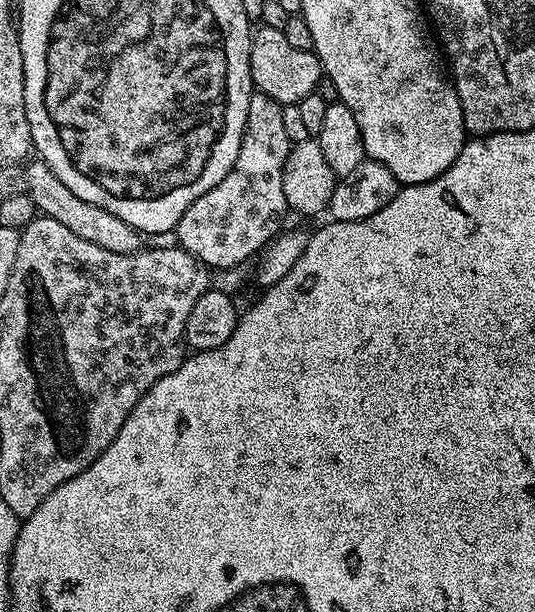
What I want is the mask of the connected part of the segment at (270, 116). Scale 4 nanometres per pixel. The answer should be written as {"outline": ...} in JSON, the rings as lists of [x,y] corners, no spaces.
{"outline":[[[252,91],[237,162],[233,162],[229,174],[225,174],[213,190],[201,194],[201,198],[181,214],[174,239],[178,247],[196,256],[208,269],[238,269],[254,252],[266,249],[284,227],[283,219],[289,216],[289,209],[283,189],[283,167],[293,145],[289,134],[285,134],[282,113],[282,104],[264,92]]]}

